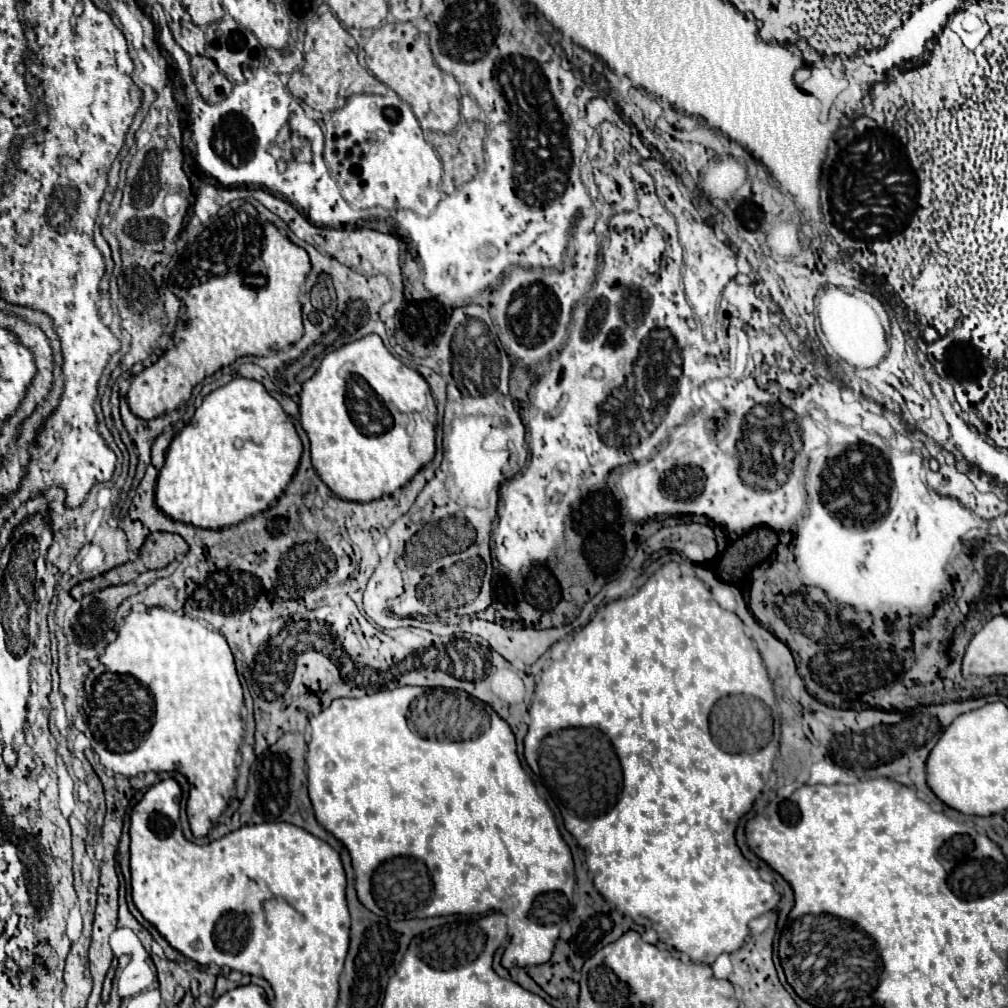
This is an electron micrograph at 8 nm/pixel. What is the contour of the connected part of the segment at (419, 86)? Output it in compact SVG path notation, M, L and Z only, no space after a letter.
M389 22L379 26L365 44L367 68L395 90L415 112L423 130L451 132L459 122L459 84L451 74L443 74L429 50L427 36L411 22Z

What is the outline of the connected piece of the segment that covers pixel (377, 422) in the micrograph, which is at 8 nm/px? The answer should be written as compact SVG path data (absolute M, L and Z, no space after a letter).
M369 334L327 354L315 376L303 384L299 410L301 426L311 440L313 466L321 480L343 500L373 502L385 494L393 494L435 456L435 432L431 430L437 410L429 384L419 372L397 360L377 334Z

